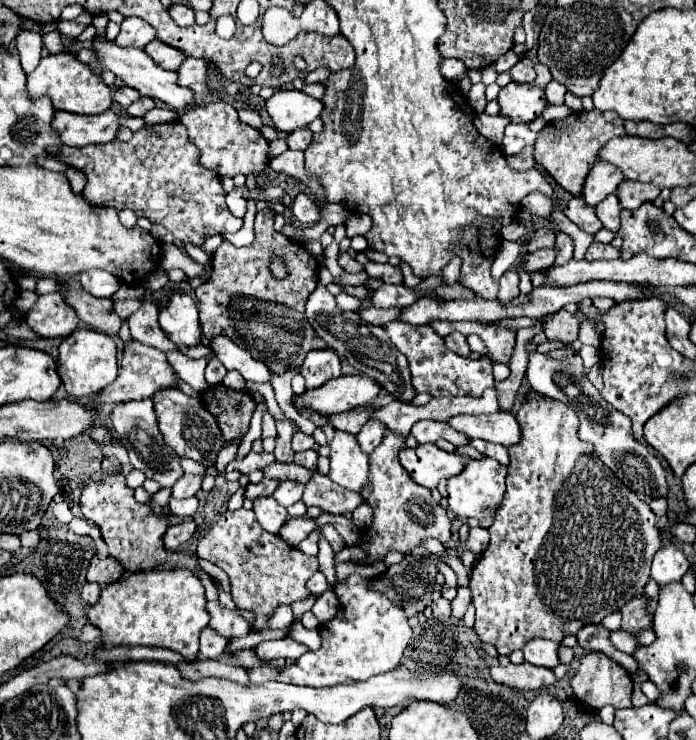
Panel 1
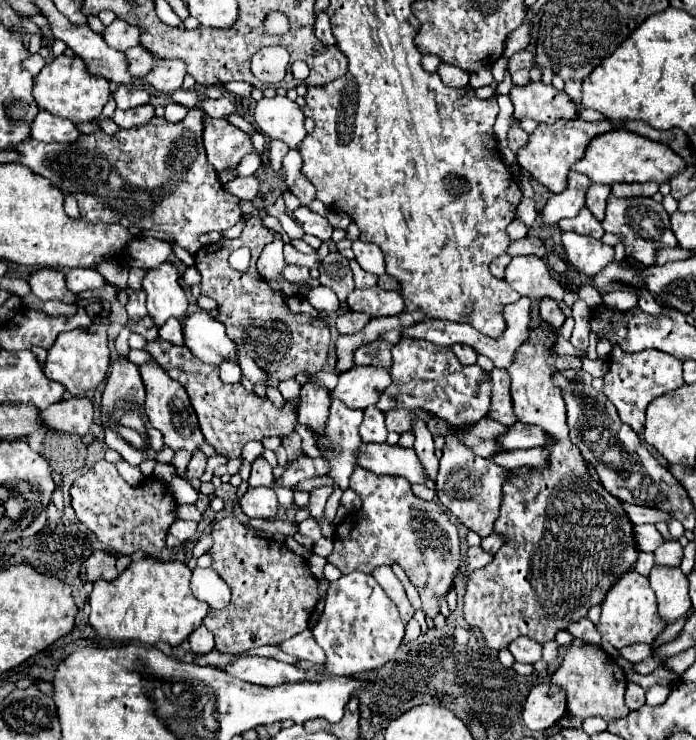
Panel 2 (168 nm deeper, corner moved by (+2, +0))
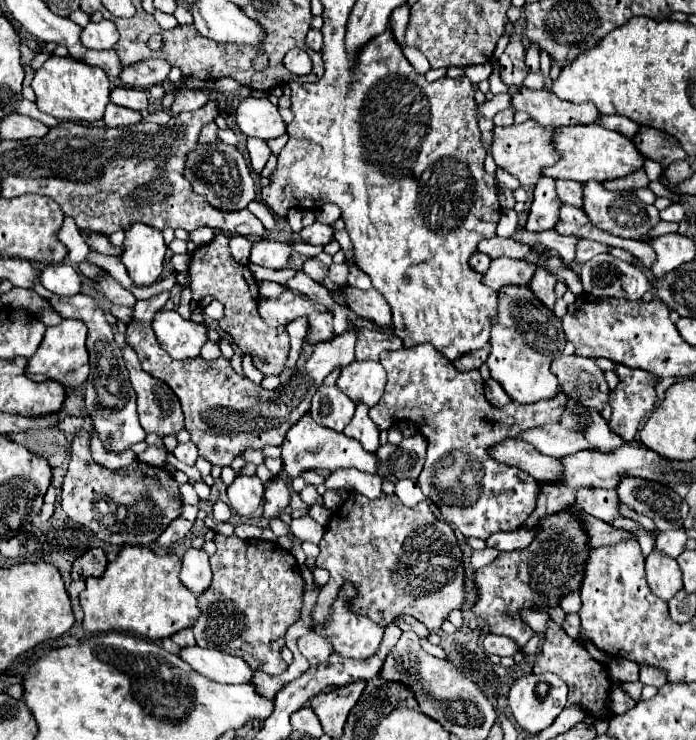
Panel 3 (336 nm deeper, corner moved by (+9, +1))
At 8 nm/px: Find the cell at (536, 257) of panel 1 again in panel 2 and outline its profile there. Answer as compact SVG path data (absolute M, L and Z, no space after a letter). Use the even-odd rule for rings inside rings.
M520 255L506 267L506 281L524 297L552 297L556 301L564 299L564 287L552 279L548 265L542 257Z

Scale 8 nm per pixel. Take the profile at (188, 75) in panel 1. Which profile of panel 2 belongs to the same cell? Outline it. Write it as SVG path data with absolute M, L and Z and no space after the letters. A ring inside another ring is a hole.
M160 59L156 61L152 73L144 77L148 85L152 85L158 91L174 93L182 89L182 81L186 77L186 65L180 59Z

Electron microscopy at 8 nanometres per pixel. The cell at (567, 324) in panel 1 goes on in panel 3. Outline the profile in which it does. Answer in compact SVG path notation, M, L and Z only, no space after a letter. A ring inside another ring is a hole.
M539 266L537 272L533 274L533 280L529 282L529 288L533 288L535 296L549 308L553 310L553 304L555 304L555 294L553 294L553 288L555 288L555 274L551 270L547 270L545 266Z

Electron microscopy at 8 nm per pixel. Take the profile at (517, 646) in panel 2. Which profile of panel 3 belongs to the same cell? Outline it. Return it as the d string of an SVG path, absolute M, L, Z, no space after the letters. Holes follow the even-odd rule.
M487 632L485 638L483 638L483 648L489 652L489 654L497 654L497 656L513 656L519 652L517 644L505 636L497 636L497 634L491 634Z

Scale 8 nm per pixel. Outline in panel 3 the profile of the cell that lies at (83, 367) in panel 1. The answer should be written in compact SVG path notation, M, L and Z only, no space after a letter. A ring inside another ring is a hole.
M67 318L57 326L47 326L41 346L37 348L35 356L29 358L27 372L47 374L67 388L77 388L89 376L89 354L85 350L85 338L87 338L87 328L85 324L81 324L81 320L75 320L75 318Z

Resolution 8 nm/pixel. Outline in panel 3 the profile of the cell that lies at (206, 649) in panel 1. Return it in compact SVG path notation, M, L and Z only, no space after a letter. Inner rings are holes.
M187 628L187 630L183 630L183 632L175 632L173 634L173 638L171 638L175 644L179 644L179 646L195 646L195 638L193 638L193 632L191 632L191 628Z

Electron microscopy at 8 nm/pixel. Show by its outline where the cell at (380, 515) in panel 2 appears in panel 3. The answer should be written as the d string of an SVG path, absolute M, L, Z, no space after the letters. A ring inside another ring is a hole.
M351 492L349 498L339 506L339 510L333 512L325 536L319 542L319 556L315 560L317 568L325 568L331 578L321 588L319 598L313 606L311 620L313 628L317 624L325 624L325 612L329 612L329 604L337 600L337 592L341 590L341 584L353 584L357 588L357 600L353 600L353 612L361 616L369 616L383 628L391 622L395 622L397 616L409 614L423 622L431 632L439 630L441 624L449 618L451 610L461 610L465 604L465 568L463 568L463 552L459 550L457 538L447 522L435 524L437 518L433 516L429 502L419 502L415 508L407 508L401 504L401 500L395 494L381 494L377 500L369 500L359 492Z

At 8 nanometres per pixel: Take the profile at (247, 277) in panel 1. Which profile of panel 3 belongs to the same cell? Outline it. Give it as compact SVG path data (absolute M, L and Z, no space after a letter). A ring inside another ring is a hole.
M217 234L209 244L195 250L189 264L189 278L191 278L191 292L195 300L203 300L205 296L213 296L225 306L225 316L219 320L219 328L231 336L233 344L239 348L245 348L253 356L253 364L259 372L265 376L279 374L283 370L283 364L289 356L289 336L285 328L271 328L267 326L259 314L259 294L257 294L257 282L251 274L251 270L239 262L235 262L229 254L229 238L223 234Z

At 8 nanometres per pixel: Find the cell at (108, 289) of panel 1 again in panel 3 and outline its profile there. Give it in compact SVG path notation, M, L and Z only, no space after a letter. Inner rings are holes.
M49 264L41 270L41 284L57 296L73 296L81 292L81 276L69 264Z

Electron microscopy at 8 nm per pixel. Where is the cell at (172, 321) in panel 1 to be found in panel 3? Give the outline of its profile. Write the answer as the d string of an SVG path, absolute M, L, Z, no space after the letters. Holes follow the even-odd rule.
M131 224L125 230L121 262L137 286L151 286L161 278L167 246L163 234L147 224Z

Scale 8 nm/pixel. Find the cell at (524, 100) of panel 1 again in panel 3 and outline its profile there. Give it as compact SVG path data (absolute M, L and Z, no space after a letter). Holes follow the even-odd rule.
M519 88L513 94L511 106L515 110L527 112L537 124L547 128L561 128L561 126L575 126L575 124L597 124L599 112L595 104L569 104L565 100L555 98L555 94L543 90L529 90Z

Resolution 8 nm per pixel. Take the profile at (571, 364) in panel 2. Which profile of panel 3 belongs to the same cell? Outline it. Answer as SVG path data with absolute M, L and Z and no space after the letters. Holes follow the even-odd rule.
M559 356L557 360L553 360L551 364L551 372L557 376L559 380L559 388L573 398L577 404L581 404L587 410L595 410L595 412L603 412L603 406L609 402L609 388L603 376L603 370L589 358L581 358L581 356Z

